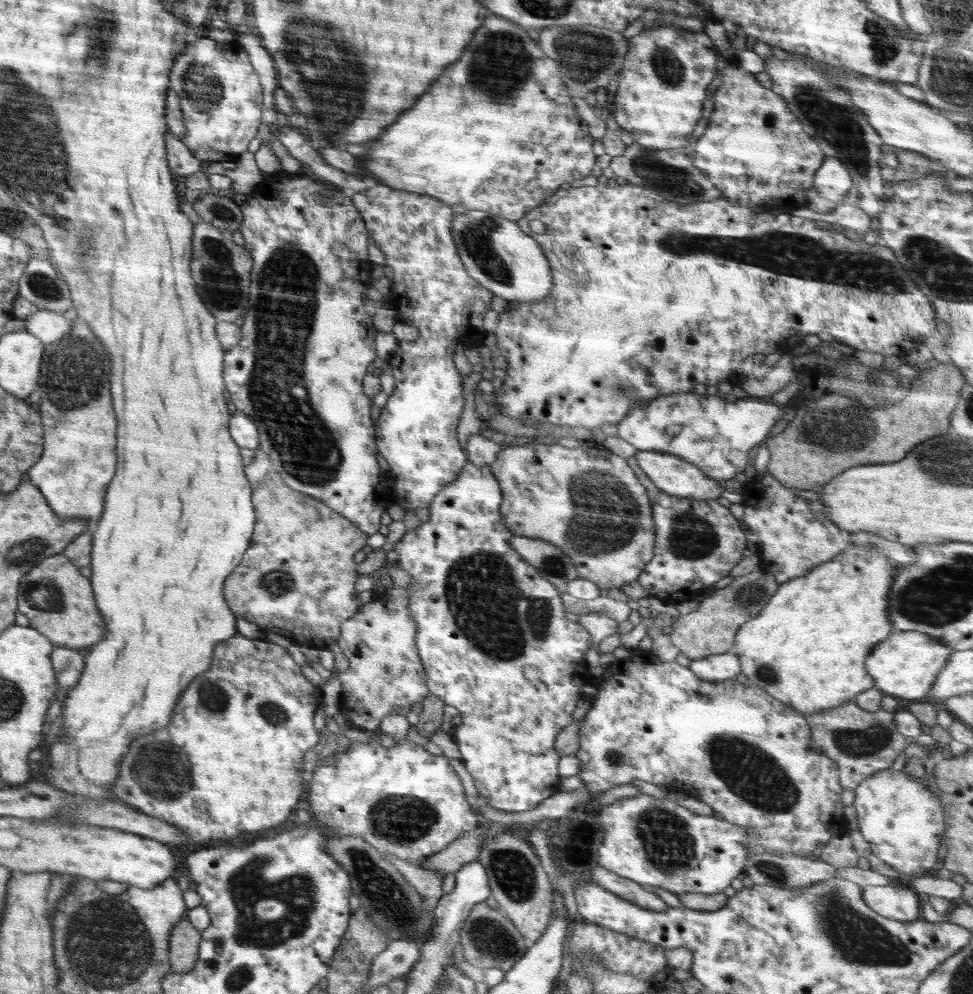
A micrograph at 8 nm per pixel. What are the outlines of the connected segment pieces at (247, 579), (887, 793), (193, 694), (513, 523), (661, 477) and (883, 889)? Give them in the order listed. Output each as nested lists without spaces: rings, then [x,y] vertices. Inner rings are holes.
[[[256,448],[255,451],[256,457],[254,461],[249,466],[245,466],[245,475],[252,490],[251,500],[255,508],[256,523],[250,546],[243,554],[240,564],[238,564],[224,581],[223,590],[226,604],[230,607],[234,615],[238,618],[245,618],[250,622],[254,622],[264,633],[274,632],[274,634],[280,634],[280,636],[288,638],[288,640],[291,640],[296,645],[302,645],[312,649],[324,649],[330,646],[330,644],[337,642],[341,634],[342,623],[356,613],[360,607],[357,598],[358,593],[355,588],[355,582],[360,573],[358,572],[358,564],[354,562],[354,554],[362,550],[363,546],[366,546],[366,540],[369,536],[361,532],[350,520],[343,518],[338,512],[335,512],[334,509],[324,504],[321,500],[303,494],[302,492],[297,492],[286,486],[281,480],[281,476],[271,466],[269,458],[260,451],[260,448]]]
[[[882,770],[868,776],[854,789],[854,806],[858,828],[864,840],[870,844],[871,852],[880,860],[906,876],[922,876],[934,872],[940,841],[946,833],[946,814],[940,796],[928,790],[921,778],[914,778],[900,770]]]
[[[239,632],[232,638],[222,640],[214,648],[210,667],[202,674],[196,675],[194,680],[188,684],[188,688],[178,697],[170,724],[158,732],[152,732],[150,736],[142,736],[142,740],[134,740],[134,748],[130,748],[129,754],[122,759],[121,774],[118,775],[118,780],[113,786],[114,796],[140,812],[154,816],[166,824],[172,824],[176,830],[182,830],[186,836],[190,836],[193,844],[234,838],[240,832],[256,832],[256,830],[270,828],[284,822],[294,808],[303,804],[307,792],[302,782],[304,754],[309,748],[320,747],[323,743],[322,735],[314,727],[314,714],[322,702],[322,688],[313,686],[302,675],[300,667],[286,649],[274,642],[265,639],[250,639]]]
[[[526,443],[524,445],[510,445],[502,449],[497,455],[496,460],[491,465],[492,475],[495,476],[497,482],[500,484],[502,490],[503,500],[500,504],[499,514],[505,520],[507,528],[514,534],[514,536],[526,536],[537,539],[542,539],[554,545],[558,545],[576,565],[578,577],[588,579],[595,583],[599,589],[619,588],[628,585],[629,582],[638,580],[642,569],[650,562],[654,556],[654,545],[656,544],[655,525],[653,522],[652,505],[650,504],[649,497],[647,496],[647,489],[640,484],[636,474],[632,468],[628,466],[627,460],[604,448],[600,444],[593,447],[579,447],[568,448],[563,447],[560,443]]]
[[[638,451],[635,458],[640,469],[662,493],[696,501],[717,500],[721,496],[720,482],[709,478],[694,464],[685,462],[681,457],[660,451]]]
[[[906,885],[865,886],[862,899],[874,912],[889,919],[906,922],[922,917],[918,893]]]

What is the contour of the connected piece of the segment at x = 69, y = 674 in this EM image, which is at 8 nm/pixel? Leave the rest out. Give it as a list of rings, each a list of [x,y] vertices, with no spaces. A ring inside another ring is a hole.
[[[56,646],[52,654],[53,667],[57,673],[58,694],[65,692],[78,682],[84,670],[84,656],[78,650]]]

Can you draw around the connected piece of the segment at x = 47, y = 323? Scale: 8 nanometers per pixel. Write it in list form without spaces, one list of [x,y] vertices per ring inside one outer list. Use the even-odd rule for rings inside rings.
[[[38,309],[36,314],[24,318],[26,331],[34,333],[46,345],[58,342],[72,330],[73,321],[66,319],[63,314]]]

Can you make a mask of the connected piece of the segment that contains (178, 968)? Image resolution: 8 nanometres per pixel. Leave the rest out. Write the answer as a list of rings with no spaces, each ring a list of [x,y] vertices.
[[[182,915],[169,937],[169,964],[172,972],[186,974],[193,970],[196,963],[201,932],[189,921],[188,915]]]

